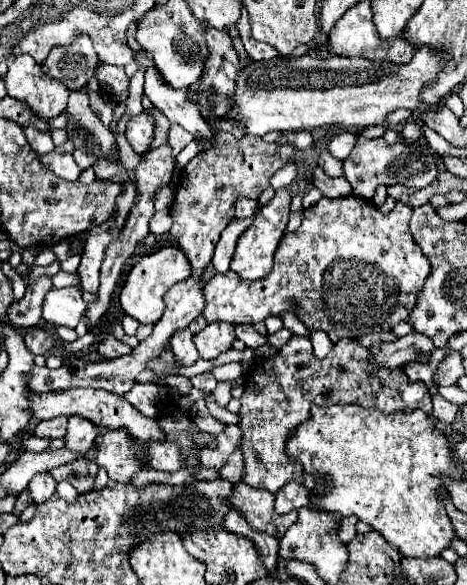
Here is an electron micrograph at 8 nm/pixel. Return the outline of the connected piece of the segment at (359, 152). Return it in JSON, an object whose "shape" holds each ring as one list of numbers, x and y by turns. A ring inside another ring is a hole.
{"shape":[[358,137,356,147,344,159,344,177,350,181,354,195,360,195,362,199,372,199,374,189,378,185,400,183,400,185,406,185,406,187,422,189,422,187,434,183,440,175,438,159,440,159,440,155,428,145,426,139,420,145,418,143,410,145,410,143,404,143,404,141,388,145,382,137,380,139]]}

